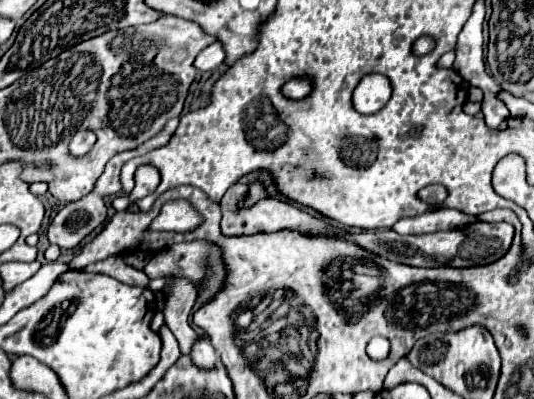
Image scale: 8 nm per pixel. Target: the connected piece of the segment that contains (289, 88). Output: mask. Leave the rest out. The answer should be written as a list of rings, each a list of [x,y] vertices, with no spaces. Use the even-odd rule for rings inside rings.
[[[291,79],[283,87],[283,95],[289,99],[303,99],[311,91],[311,83],[307,79]]]

